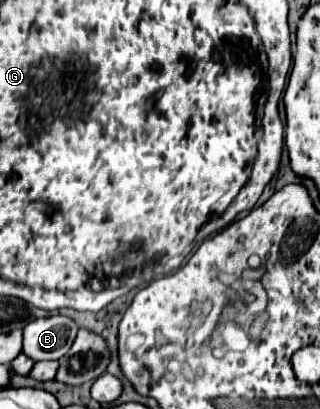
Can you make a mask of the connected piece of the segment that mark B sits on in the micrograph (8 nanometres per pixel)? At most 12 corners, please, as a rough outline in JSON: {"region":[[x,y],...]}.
{"region":[[67,316],[25,326],[23,354],[59,360],[79,326]]}

